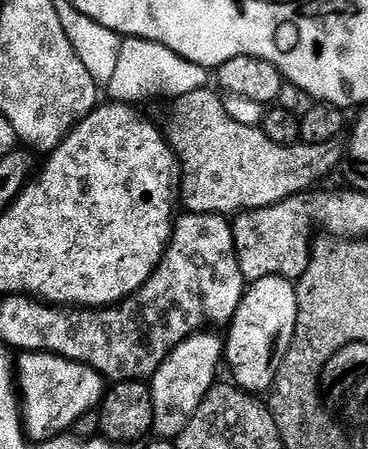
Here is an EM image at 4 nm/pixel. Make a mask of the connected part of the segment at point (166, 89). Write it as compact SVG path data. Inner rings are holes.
M134 37L123 42L117 75L110 84L111 100L116 103L140 103L136 101L144 101L147 97L179 99L196 92L196 73L197 65L170 51L170 47L160 45L157 41L143 41L140 37Z

